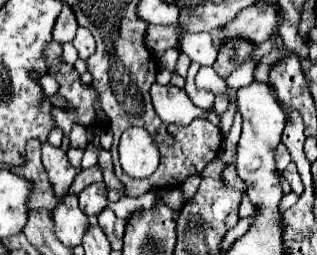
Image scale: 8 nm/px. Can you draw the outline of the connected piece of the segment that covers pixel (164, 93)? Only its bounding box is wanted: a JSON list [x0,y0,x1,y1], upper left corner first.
[151,83,203,125]

